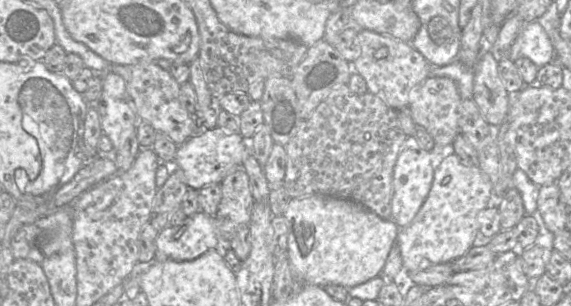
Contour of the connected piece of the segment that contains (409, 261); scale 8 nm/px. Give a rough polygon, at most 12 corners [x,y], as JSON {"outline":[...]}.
{"outline":[[450,150],[397,234],[407,273],[452,262],[494,201],[488,175]]}

